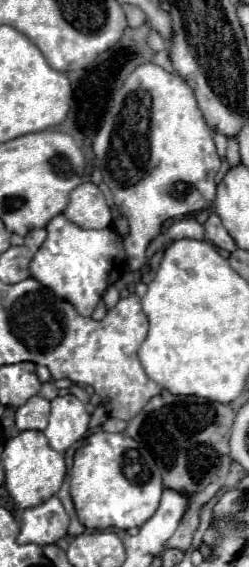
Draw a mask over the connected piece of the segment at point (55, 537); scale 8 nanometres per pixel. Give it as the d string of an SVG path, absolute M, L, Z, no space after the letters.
M57 497L43 501L37 507L25 509L21 517L21 533L17 541L21 545L35 543L35 545L51 545L67 535L69 515L63 509Z

